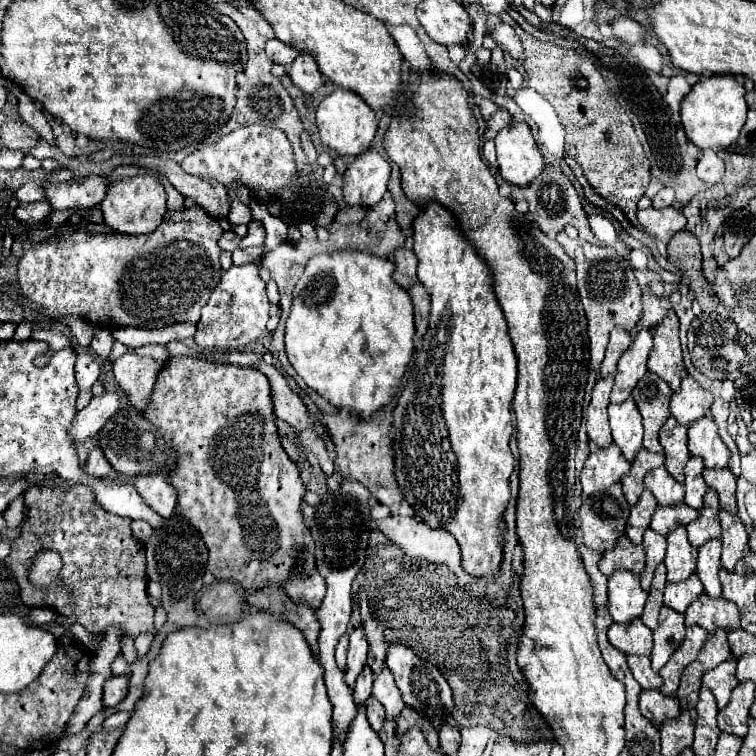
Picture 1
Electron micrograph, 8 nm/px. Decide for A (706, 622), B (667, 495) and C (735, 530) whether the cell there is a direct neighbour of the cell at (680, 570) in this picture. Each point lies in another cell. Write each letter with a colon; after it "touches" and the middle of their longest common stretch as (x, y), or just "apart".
A: apart
B: apart
C: apart

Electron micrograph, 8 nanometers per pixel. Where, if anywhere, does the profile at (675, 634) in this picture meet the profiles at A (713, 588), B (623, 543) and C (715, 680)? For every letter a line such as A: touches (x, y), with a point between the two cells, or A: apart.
A: apart
B: apart
C: apart

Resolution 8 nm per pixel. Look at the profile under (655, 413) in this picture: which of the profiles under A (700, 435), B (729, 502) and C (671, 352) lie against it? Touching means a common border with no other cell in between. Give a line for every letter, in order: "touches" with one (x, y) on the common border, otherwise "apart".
A: apart
B: apart
C: touches (662, 378)

